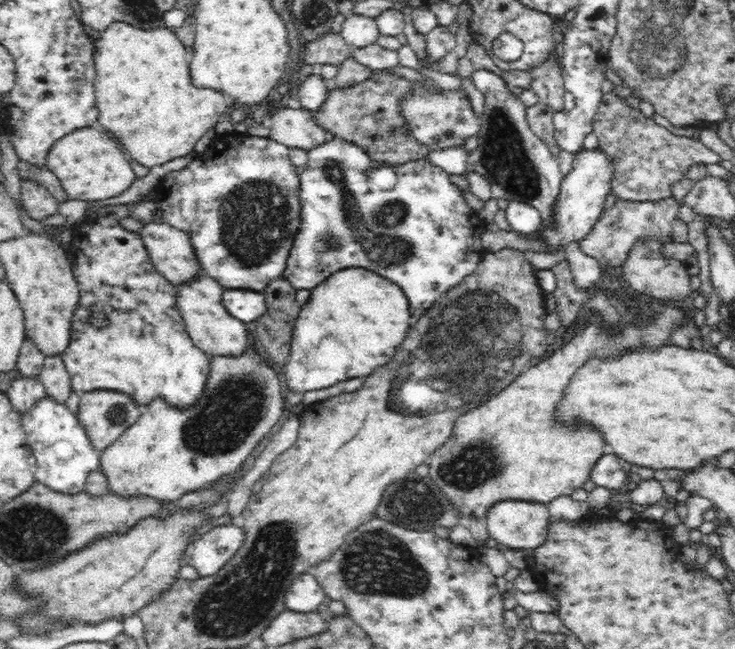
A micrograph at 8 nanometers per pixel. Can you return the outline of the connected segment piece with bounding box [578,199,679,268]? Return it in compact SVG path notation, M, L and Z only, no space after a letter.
M672 199L658 201L622 201L619 200L602 213L592 230L579 243L579 250L594 258L600 265L609 268L622 267L627 262L630 250L642 241L659 239L670 242L672 222L676 220L678 203Z

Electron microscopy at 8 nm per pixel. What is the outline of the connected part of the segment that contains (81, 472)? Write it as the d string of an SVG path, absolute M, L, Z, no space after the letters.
M42 396L41 399L38 404L34 405L34 408L30 408L20 414L27 444L32 449L32 454L36 459L34 466L35 480L58 492L70 494L82 492L90 472L99 469L100 450L94 450L94 444L90 441L90 436L86 433L85 428L80 426L80 420L64 404L60 404L60 402L53 400L50 396Z

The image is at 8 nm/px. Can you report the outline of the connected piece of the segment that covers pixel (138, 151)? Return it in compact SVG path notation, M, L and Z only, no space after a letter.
M114 21L100 37L94 40L94 96L100 111L99 127L121 140L130 140L130 153L144 167L163 165L175 158L195 151L196 143L210 129L214 129L220 116L228 113L224 93L216 89L196 87L190 79L190 59L184 43L173 29L166 26L143 29L133 24Z

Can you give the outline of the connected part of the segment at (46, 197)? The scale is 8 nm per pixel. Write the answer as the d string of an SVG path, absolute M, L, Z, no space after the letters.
M24 179L20 180L21 186L21 204L34 220L42 220L52 214L57 213L60 203L54 199L54 196L38 183L38 180Z

